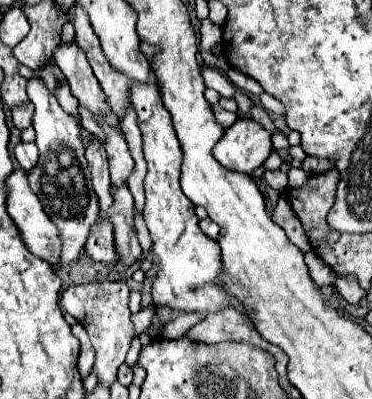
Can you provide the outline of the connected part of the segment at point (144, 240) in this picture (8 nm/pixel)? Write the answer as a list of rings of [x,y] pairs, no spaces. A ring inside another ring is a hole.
[[[137,211],[134,212],[134,226],[143,253],[148,254],[151,250],[152,239],[144,222],[143,215]]]

